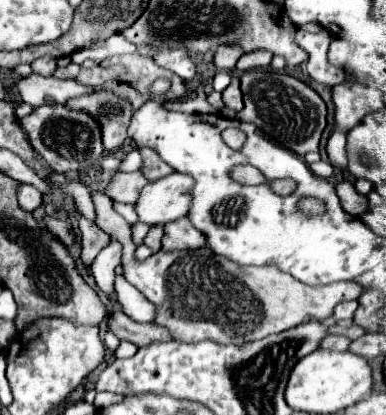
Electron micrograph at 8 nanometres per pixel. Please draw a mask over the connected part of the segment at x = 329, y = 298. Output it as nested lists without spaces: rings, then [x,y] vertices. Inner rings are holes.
[[[92,188],[92,200],[98,212],[98,226],[122,244],[122,264],[126,280],[136,286],[158,310],[154,322],[166,326],[176,342],[222,342],[244,344],[262,340],[270,334],[300,326],[310,320],[324,320],[342,300],[356,300],[364,292],[354,282],[334,282],[326,286],[308,286],[284,274],[276,266],[238,266],[224,256],[214,254],[208,246],[202,250],[182,250],[152,254],[144,262],[134,260],[134,242],[128,222],[112,210],[112,200]]]

